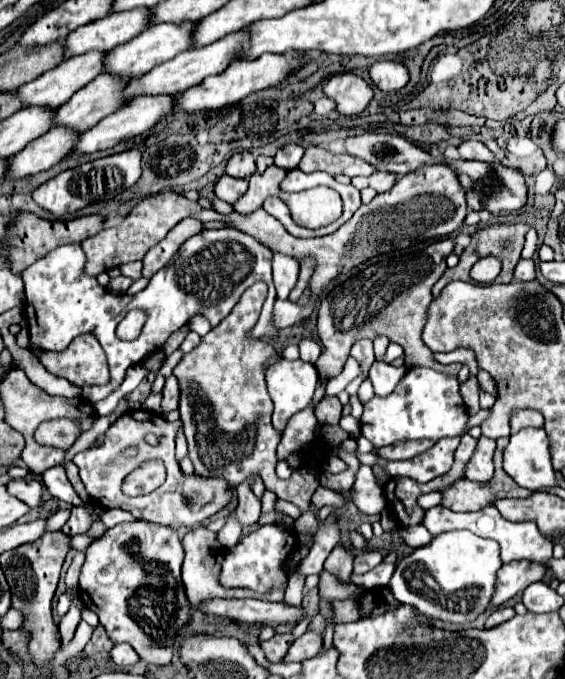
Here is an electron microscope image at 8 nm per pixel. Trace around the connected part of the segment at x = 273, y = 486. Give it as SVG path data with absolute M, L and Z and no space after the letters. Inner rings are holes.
M264 282L252 284L242 294L242 298L234 306L234 310L214 330L210 330L206 336L202 336L200 344L192 352L184 354L184 358L176 364L174 376L180 382L180 408L178 410L180 410L180 418L184 422L184 434L188 440L188 456L194 464L194 474L204 476L204 478L220 476L232 488L240 486L250 474L260 474L266 488L270 488L277 498L292 502L304 512L304 515L294 522L294 529L308 536L313 536L320 525L320 520L309 510L309 506L311 497L320 484L320 473L317 470L304 467L293 471L291 480L282 480L274 472L276 464L272 464L272 462L276 462L276 446L280 442L280 436L278 436L278 430L274 430L271 420L274 406L272 406L268 390L266 390L266 382L264 382L264 372L266 372L264 362L276 350L262 340L248 340L246 338L248 330L254 328L254 324L260 316L264 300L266 300L266 284Z

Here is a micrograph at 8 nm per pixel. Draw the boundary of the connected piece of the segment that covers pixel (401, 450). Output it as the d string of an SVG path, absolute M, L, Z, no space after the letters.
M412 440L412 442L402 442L402 444L390 444L386 448L376 448L374 452L382 460L408 460L416 454L422 454L430 446L434 446L432 440Z

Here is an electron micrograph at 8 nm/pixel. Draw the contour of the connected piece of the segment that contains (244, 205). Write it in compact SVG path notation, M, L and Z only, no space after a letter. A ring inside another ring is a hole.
M268 166L262 174L254 174L254 176L250 176L250 184L248 184L248 190L246 190L246 194L244 196L240 196L234 204L232 204L232 208L236 210L236 212L240 212L240 214L250 214L250 212L254 212L256 208L262 208L262 202L268 198L268 196L274 196L274 194L278 194L278 192L282 192L280 190L280 182L284 180L284 176L286 176L286 170L282 170L282 168L278 168L278 166Z

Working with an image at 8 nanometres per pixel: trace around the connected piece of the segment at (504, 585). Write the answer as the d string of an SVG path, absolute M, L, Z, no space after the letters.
M514 560L514 564L504 564L498 570L498 584L490 606L502 606L518 592L526 590L532 582L546 576L546 564L530 564L530 560Z

